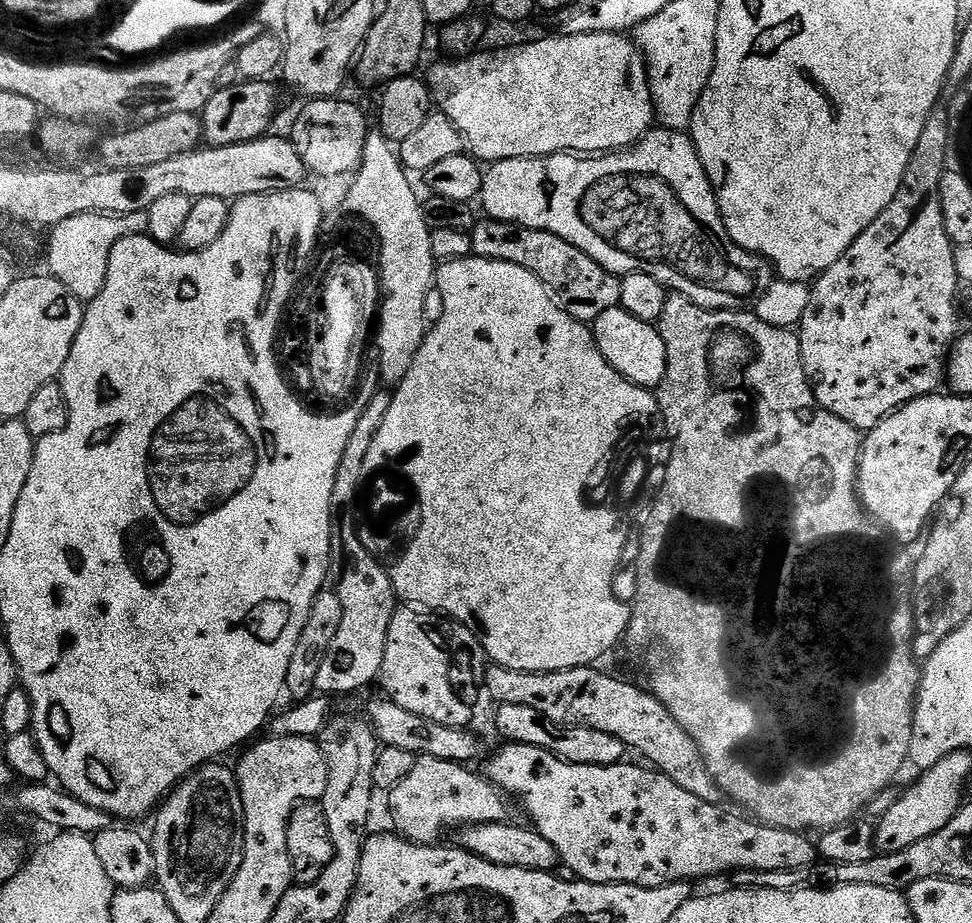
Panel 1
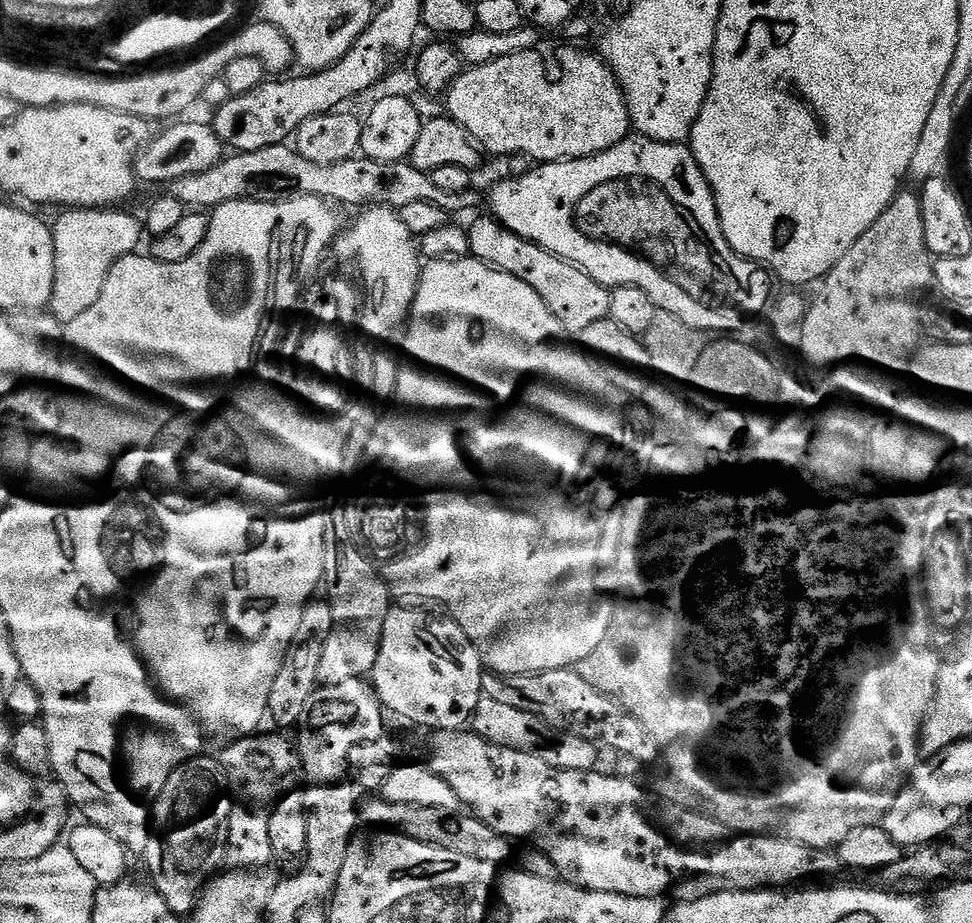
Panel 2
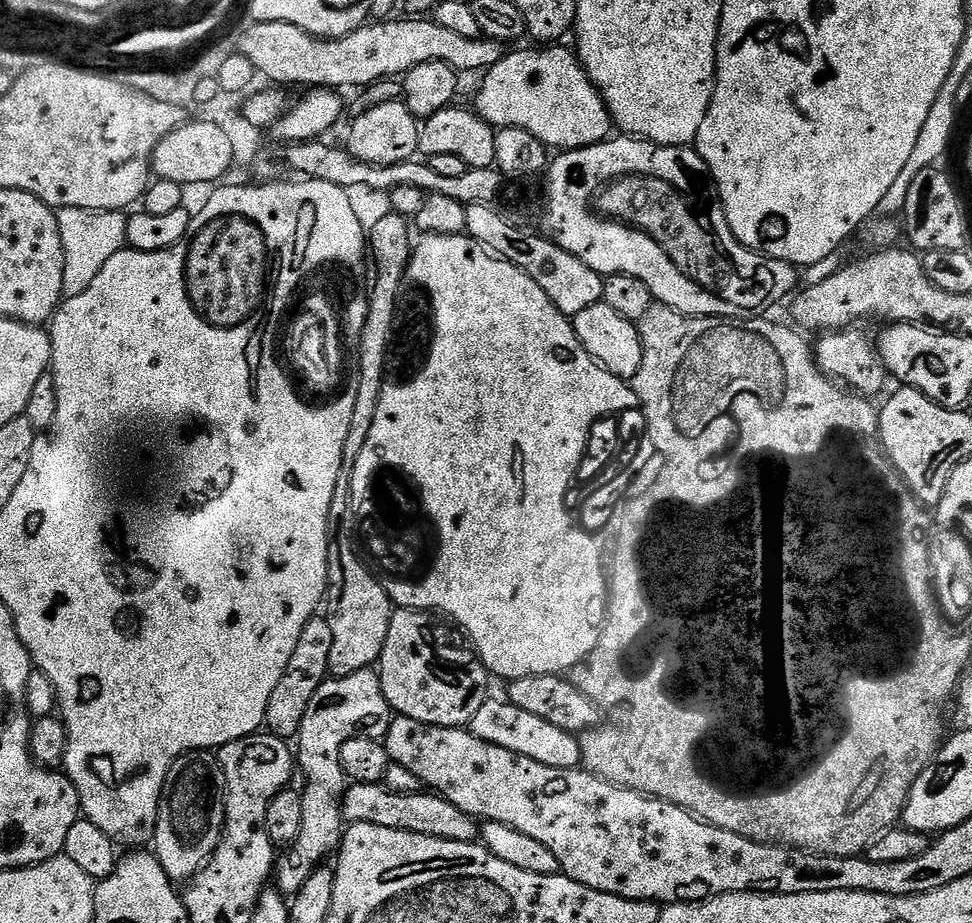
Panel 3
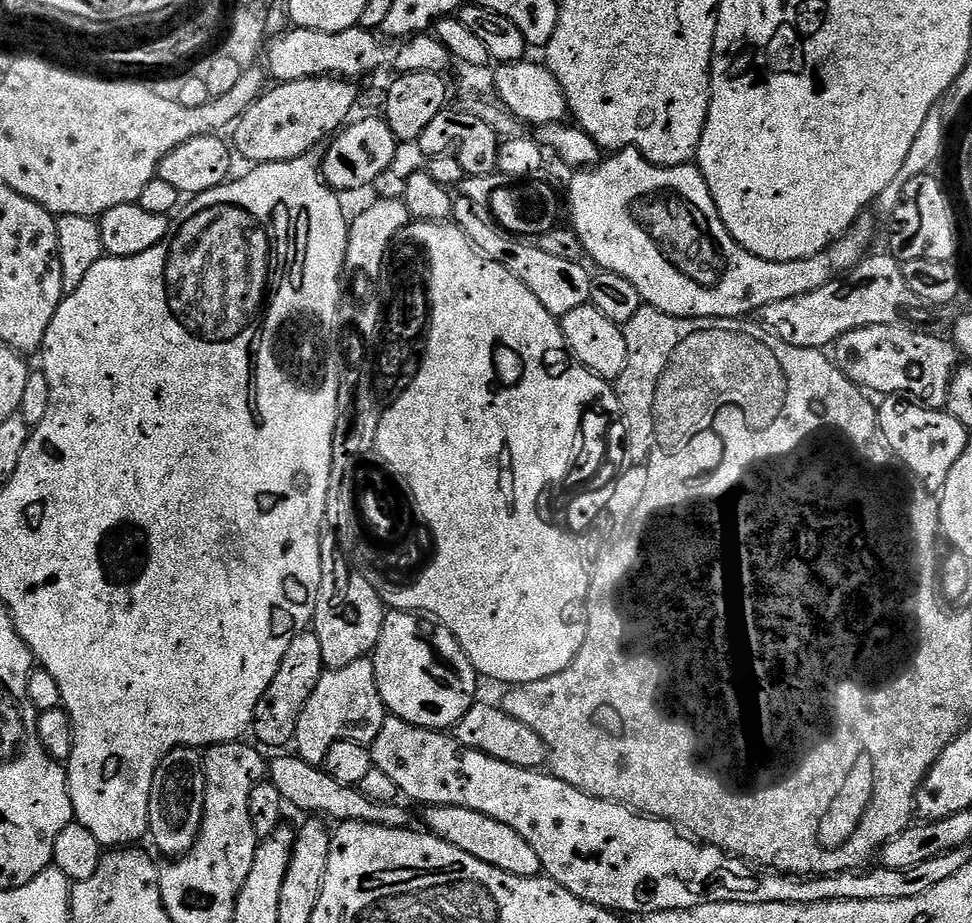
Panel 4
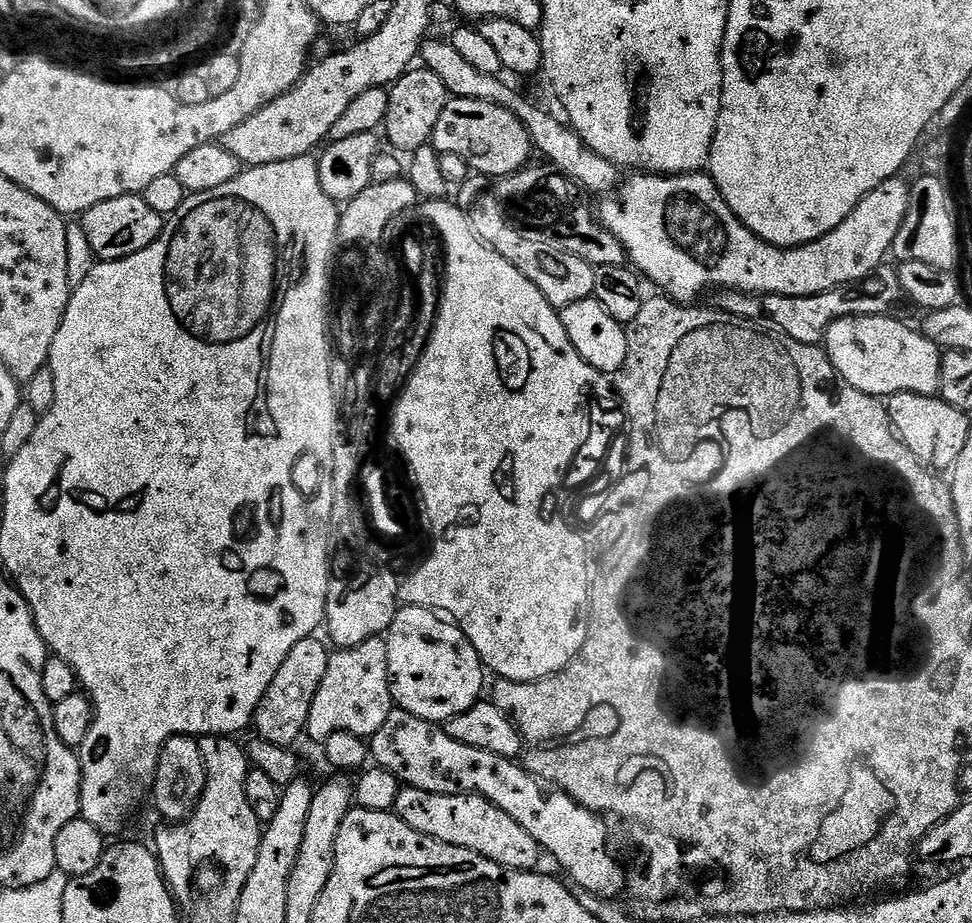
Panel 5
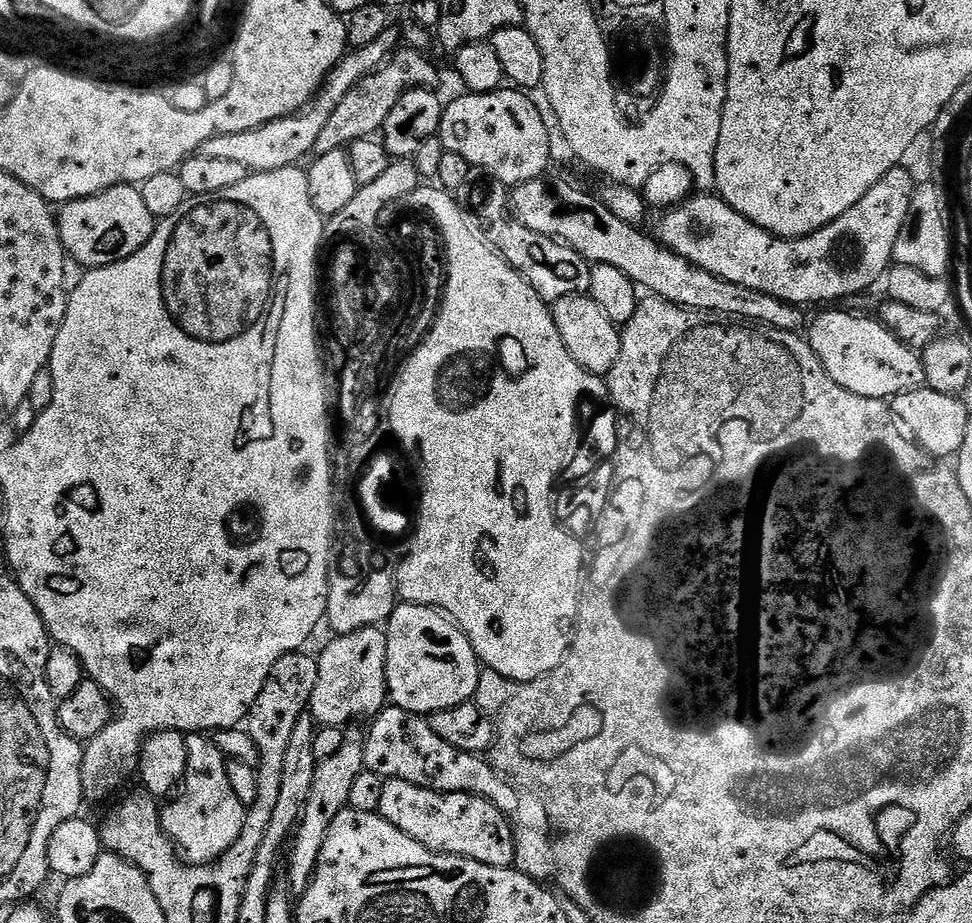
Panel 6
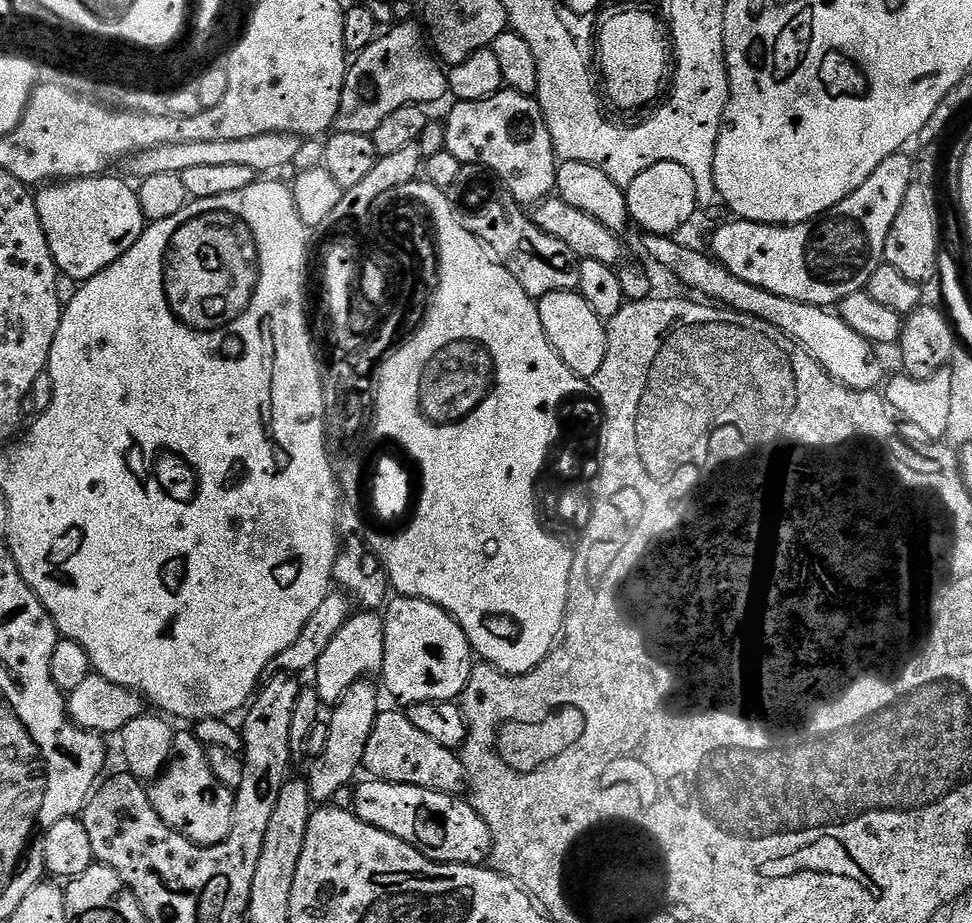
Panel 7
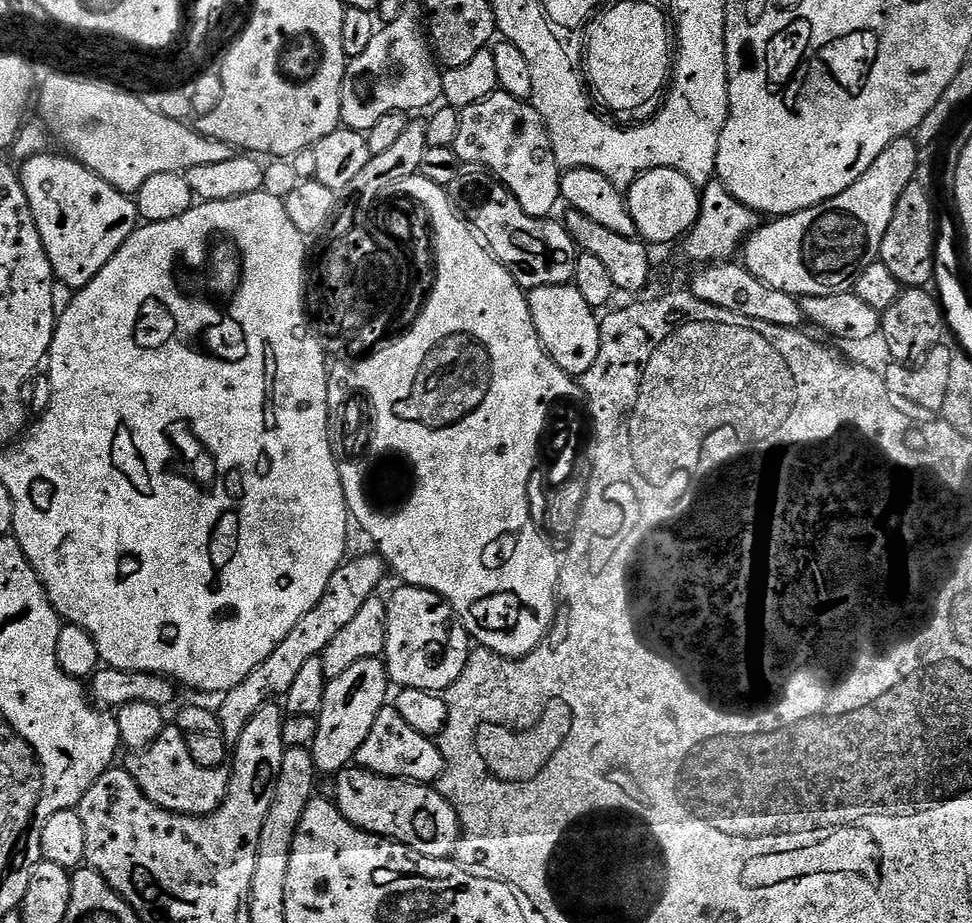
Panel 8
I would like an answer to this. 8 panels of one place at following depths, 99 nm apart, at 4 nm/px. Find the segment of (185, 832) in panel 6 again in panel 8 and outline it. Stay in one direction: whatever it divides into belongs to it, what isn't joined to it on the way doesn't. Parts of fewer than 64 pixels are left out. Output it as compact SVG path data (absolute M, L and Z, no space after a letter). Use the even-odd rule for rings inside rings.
M166 726L149 748L141 748L126 761L128 773L156 805L185 816L208 816L220 808L228 794L231 773L224 768L203 768L190 758L188 738L181 728Z

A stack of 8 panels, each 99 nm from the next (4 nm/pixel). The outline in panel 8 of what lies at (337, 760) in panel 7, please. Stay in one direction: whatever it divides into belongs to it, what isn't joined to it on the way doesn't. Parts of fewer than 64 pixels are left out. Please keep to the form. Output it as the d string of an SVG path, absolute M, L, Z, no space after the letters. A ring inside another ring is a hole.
M380 658L354 662L350 670L328 681L316 721L314 742L310 745L317 773L339 774L355 761L362 742L366 742L366 734L370 734L370 726L374 726L374 718L378 718L380 711L389 703L388 688L388 670Z

